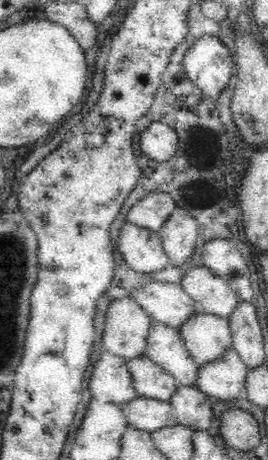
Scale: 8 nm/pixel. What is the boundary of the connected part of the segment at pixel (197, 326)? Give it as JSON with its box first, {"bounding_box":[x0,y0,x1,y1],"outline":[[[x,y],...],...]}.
{"bounding_box":[177,312,232,367],"outline":[[[206,312],[194,313],[177,328],[198,367],[212,362],[222,352],[232,348],[227,318]]]}

